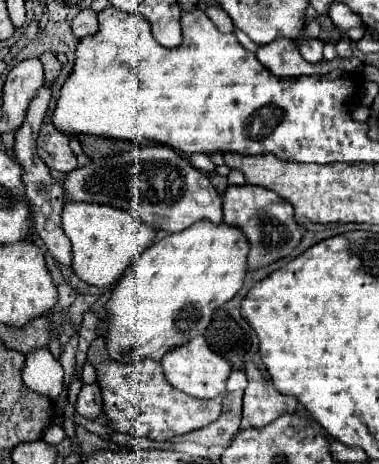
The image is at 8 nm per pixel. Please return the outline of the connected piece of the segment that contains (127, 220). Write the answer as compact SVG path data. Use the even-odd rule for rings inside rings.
M66 203L62 211L62 227L66 237L72 241L72 261L76 263L76 275L88 285L96 287L106 287L114 283L122 275L122 271L134 261L134 257L138 257L152 243L156 235L156 231L152 227L148 229L148 225L142 223L136 215L96 203Z

